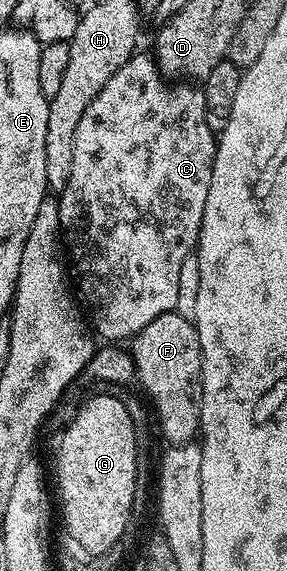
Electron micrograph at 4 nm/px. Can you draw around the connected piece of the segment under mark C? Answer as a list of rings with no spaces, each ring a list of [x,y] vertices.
[[[135,54],[128,62],[124,62],[124,66],[120,66],[120,70],[116,70],[116,74],[112,74],[112,78],[104,82],[104,90],[100,90],[100,94],[92,100],[92,106],[84,110],[84,118],[80,118],[80,126],[76,126],[76,146],[72,150],[72,175],[68,177],[68,186],[64,186],[64,190],[57,197],[64,248],[72,268],[74,263],[74,268],[78,271],[78,284],[82,287],[83,296],[81,299],[84,304],[86,299],[85,307],[88,309],[93,331],[99,337],[102,335],[101,339],[106,342],[129,341],[140,330],[144,330],[144,326],[148,326],[152,318],[160,318],[160,314],[175,311],[180,270],[183,269],[184,260],[191,256],[198,246],[198,235],[204,218],[204,202],[208,202],[208,186],[212,186],[216,134],[208,126],[201,87],[193,88],[190,85],[193,83],[190,82],[174,83],[178,82],[167,79],[153,55]]]

